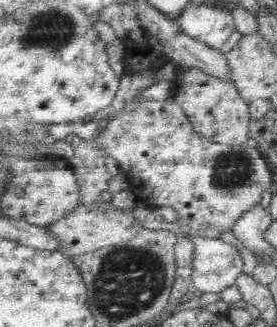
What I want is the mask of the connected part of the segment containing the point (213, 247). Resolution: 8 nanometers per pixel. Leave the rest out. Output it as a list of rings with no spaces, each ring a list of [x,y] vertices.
[[[191,237],[194,242],[192,258],[192,290],[219,293],[236,284],[250,267],[249,256],[241,256],[233,244],[222,239]]]

